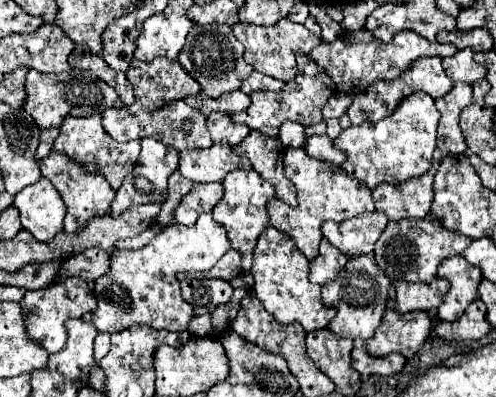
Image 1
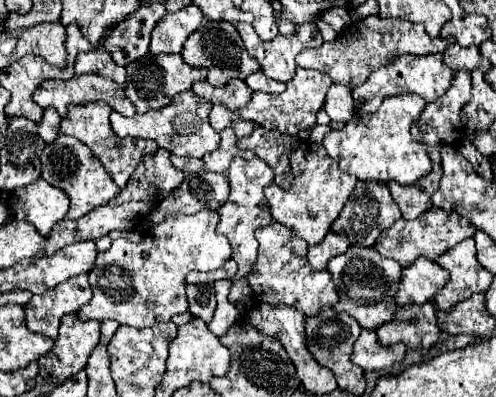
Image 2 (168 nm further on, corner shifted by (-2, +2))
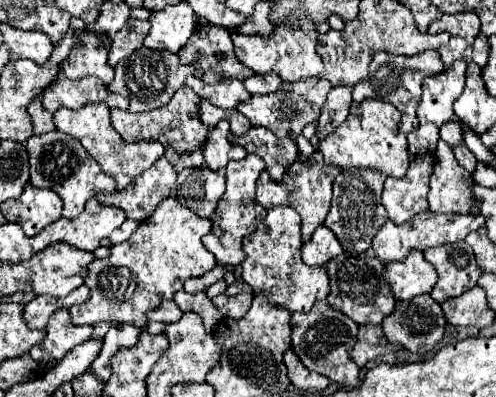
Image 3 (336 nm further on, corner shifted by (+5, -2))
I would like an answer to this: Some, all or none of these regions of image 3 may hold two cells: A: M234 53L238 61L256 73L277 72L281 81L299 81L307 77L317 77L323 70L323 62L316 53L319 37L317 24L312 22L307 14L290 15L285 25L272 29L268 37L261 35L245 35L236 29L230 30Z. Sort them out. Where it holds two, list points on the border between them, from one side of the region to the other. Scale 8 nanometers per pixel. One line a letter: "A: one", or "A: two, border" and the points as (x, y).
A: one

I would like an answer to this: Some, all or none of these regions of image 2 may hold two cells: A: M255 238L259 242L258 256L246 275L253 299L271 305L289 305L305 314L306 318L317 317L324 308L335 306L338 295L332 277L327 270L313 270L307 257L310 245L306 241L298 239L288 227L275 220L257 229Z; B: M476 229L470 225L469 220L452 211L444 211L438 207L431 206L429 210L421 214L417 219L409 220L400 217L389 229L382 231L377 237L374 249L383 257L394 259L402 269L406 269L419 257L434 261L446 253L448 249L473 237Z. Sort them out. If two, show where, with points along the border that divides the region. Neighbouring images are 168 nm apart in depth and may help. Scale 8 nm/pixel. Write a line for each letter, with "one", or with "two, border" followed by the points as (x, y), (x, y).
A: one
B: one

